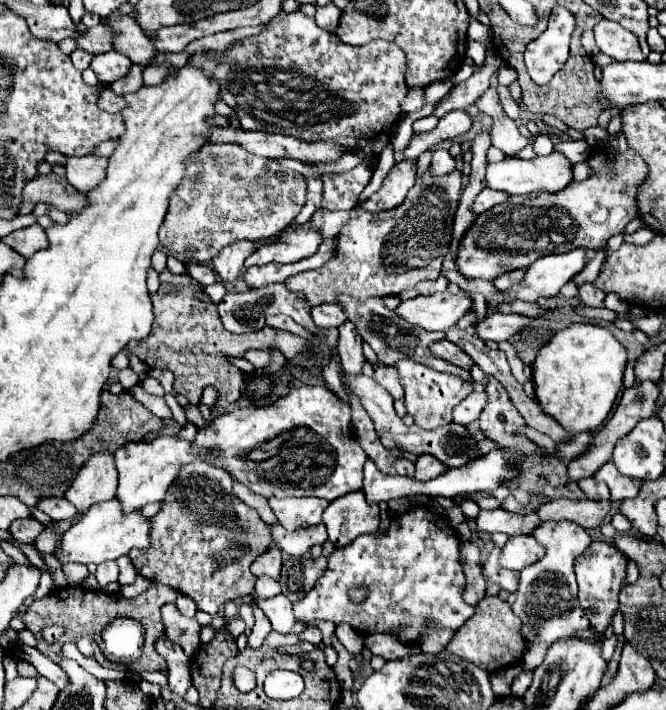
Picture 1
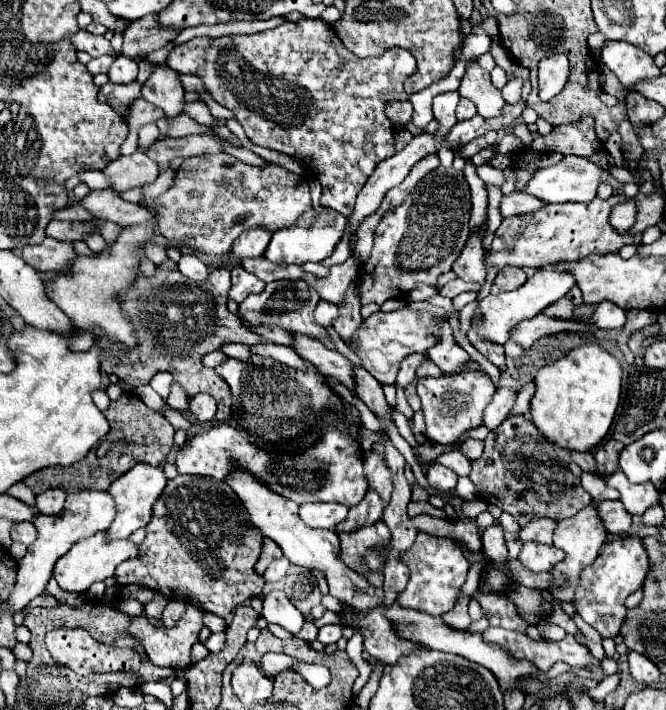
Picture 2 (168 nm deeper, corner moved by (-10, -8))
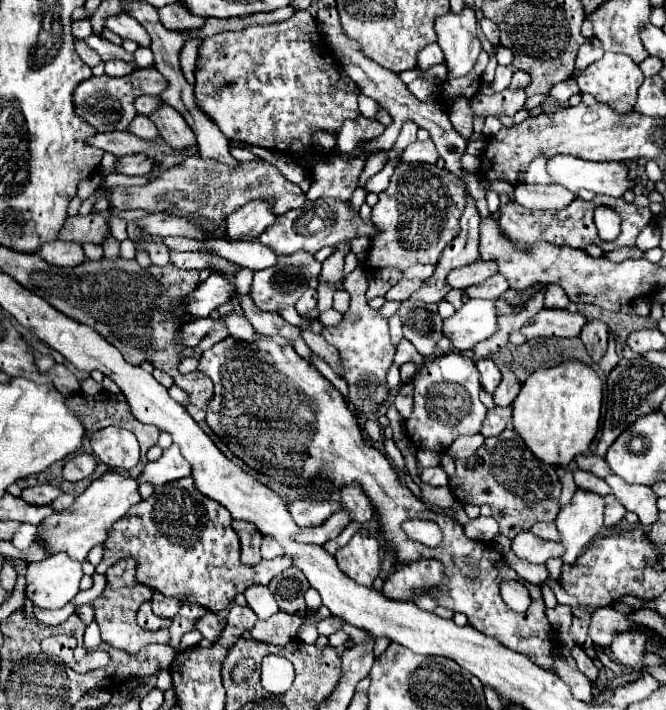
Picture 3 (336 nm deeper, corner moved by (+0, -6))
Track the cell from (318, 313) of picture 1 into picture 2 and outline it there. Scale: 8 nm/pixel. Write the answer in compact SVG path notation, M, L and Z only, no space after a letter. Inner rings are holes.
M320 299L318 307L314 309L314 319L316 319L316 323L322 325L322 327L328 327L328 325L332 325L332 321L334 321L336 317L338 317L338 307L336 307L334 303L330 303L330 301Z

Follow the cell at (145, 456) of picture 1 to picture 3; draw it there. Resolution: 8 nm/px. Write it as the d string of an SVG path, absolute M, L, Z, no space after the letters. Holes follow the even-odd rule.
M108 471L102 477L94 479L90 487L76 497L76 503L68 511L64 511L62 515L46 517L40 525L38 535L52 553L66 551L72 559L84 561L94 545L104 543L108 539L108 529L112 529L112 523L120 521L128 513L128 509L140 501L142 497L138 491L136 477L120 475L118 471Z

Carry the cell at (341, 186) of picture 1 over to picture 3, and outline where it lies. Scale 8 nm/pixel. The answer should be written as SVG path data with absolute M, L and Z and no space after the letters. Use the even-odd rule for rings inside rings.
M308 11L294 13L288 21L276 23L276 25L254 25L246 27L242 31L224 31L212 37L206 37L202 45L198 47L198 59L196 59L196 99L198 107L216 121L220 131L226 137L242 139L246 143L280 151L282 155L296 157L296 155L308 155L312 157L312 185L306 193L308 199L320 199L320 197L332 197L336 201L348 201L352 197L352 191L358 187L358 177L364 169L366 155L362 155L362 147L366 141L362 141L354 151L352 159L344 159L338 155L336 149L324 153L320 159L314 145L314 133L324 131L338 135L338 129L346 119L356 119L360 115L358 111L358 95L360 89L356 89L356 83L340 71L334 57L328 51L328 45L320 43L318 23Z

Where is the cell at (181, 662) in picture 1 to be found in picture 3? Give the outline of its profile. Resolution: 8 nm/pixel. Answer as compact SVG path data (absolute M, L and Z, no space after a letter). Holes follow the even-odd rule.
M124 559L112 565L106 573L106 589L104 593L92 603L96 611L96 623L102 631L102 641L112 645L114 649L122 649L126 653L138 653L142 647L150 643L170 643L170 631L158 629L158 631L144 631L136 623L136 607L140 607L144 601L148 601L148 587L136 581L136 561Z

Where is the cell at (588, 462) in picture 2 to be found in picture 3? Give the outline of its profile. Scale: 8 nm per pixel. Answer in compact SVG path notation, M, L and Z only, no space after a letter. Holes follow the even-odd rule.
M578 455L574 461L576 461L576 467L578 467L578 469L590 471L590 473L594 473L596 477L602 477L602 479L604 479L604 477L612 475L612 469L608 467L606 459L598 457L598 455Z

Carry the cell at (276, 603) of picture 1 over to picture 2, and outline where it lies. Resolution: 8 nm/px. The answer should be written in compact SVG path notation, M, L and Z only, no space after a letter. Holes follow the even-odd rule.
M268 591L264 595L262 617L268 623L276 623L276 625L284 627L292 635L296 635L302 629L302 623L304 623L302 613L298 613L298 609L288 601L284 591Z

